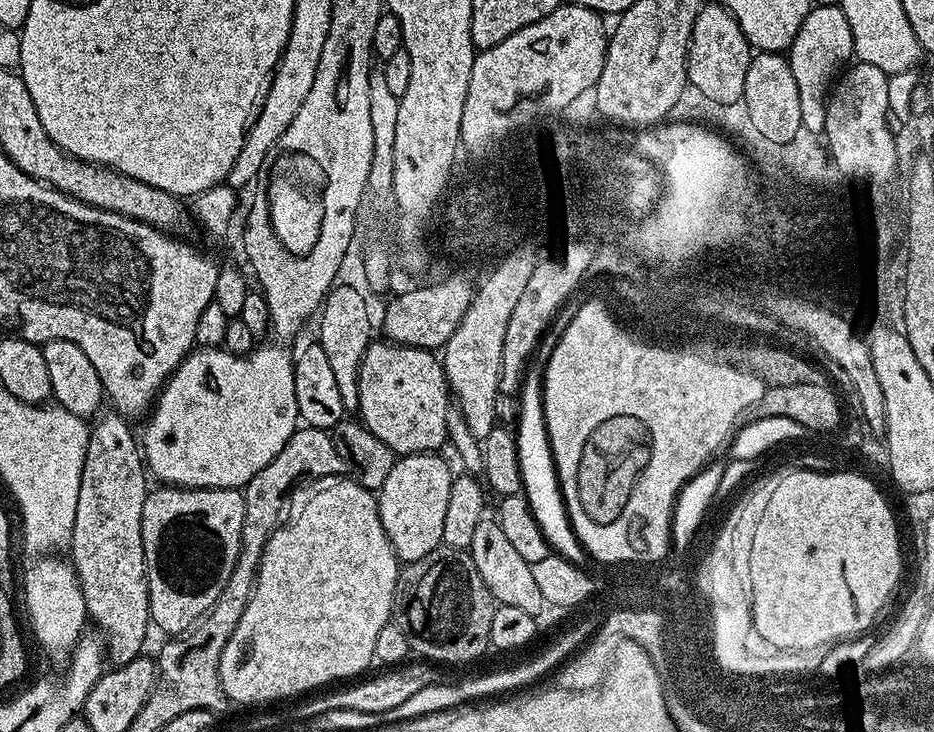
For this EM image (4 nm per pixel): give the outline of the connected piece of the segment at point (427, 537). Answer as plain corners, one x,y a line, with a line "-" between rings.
431,452
399,457
386,482
378,490
382,530
386,530
386,538
390,538
394,546
396,559
404,564
426,558
426,554
441,547
442,525
454,479
454,472
448,469
442,457

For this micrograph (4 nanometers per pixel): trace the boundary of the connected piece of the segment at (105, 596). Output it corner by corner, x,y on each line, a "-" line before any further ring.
115,410
106,412
95,421
96,425
91,425
88,434
82,482
78,486
78,510
74,514
74,530
70,541
70,563
76,570
80,589
86,598
88,619
93,625
96,623
100,627
98,632
102,637
107,659
119,666
131,662
145,651
144,639
148,636
148,628
150,629
148,575
142,546
142,506
146,506
150,483
148,484
149,477
142,459
141,445
137,437
136,440
132,437
132,428
128,425
131,423

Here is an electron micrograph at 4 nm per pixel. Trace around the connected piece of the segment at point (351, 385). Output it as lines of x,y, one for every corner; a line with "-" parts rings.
350,286
333,287
328,293
318,314
320,336
318,342
330,358
330,367
334,369
334,378
338,382
338,391
342,394
345,413
352,414
360,406
360,363
369,344
373,343
372,312
368,309
369,297
351,289

